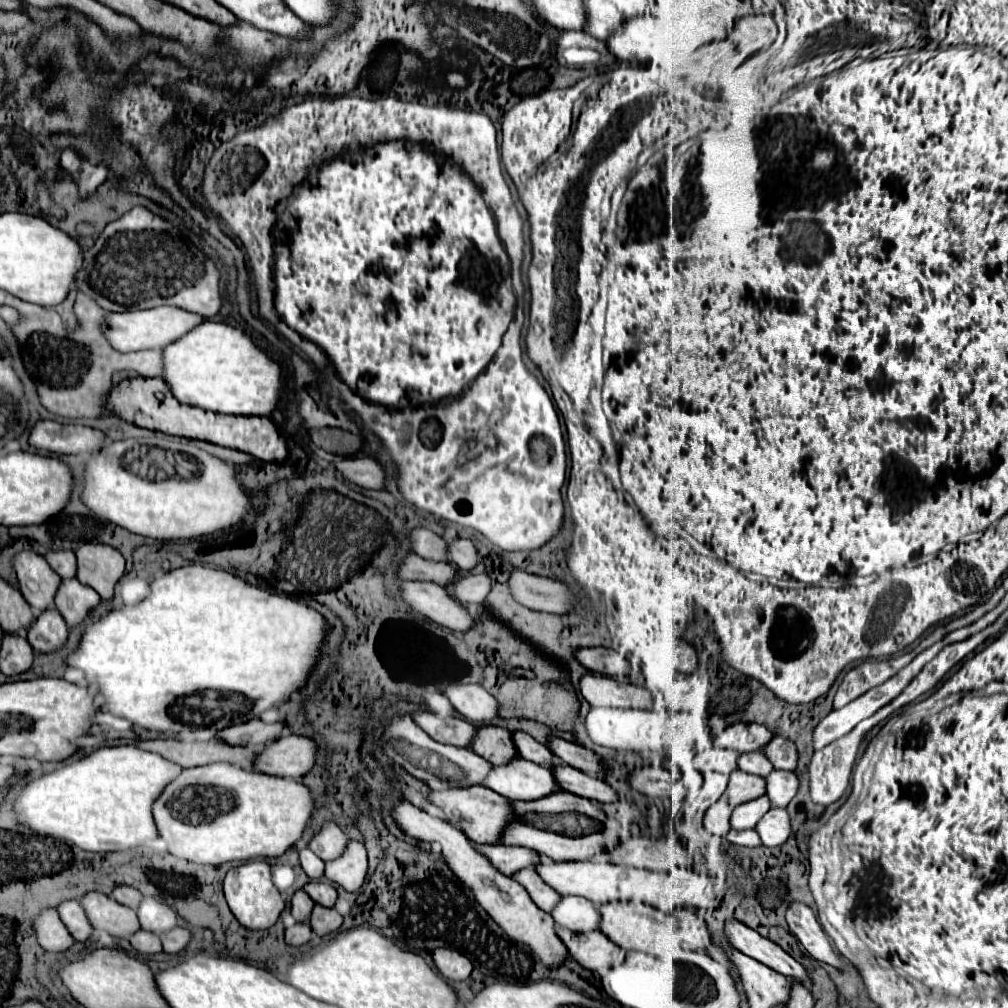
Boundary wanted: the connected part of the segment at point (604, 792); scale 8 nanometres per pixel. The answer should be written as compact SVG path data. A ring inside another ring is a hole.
M558 763L556 769L552 769L558 785L564 791L582 795L586 799L594 799L598 803L616 803L618 801L618 791L612 789L608 783L586 775L582 771L576 771L572 767L566 767L564 763Z

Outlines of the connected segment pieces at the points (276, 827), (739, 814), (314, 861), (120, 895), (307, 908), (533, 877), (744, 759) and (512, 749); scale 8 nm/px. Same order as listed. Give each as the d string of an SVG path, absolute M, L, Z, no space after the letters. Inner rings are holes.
M212 763L184 769L154 803L154 819L160 837L168 843L168 851L172 855L194 863L220 865L226 861L248 861L258 857L284 855L302 837L314 809L316 801L302 781L278 779L266 773L246 771L230 763Z
M766 795L754 799L754 801L742 803L742 805L734 807L730 823L734 829L754 829L758 825L758 821L768 813L770 807L772 807L772 803Z
M302 849L300 851L300 865L304 869L304 873L316 881L316 879L322 879L324 875L324 861L320 857L316 857L310 849Z
M128 885L116 887L112 895L114 895L114 899L116 899L118 903L122 903L122 905L126 905L126 907L130 907L130 909L138 909L138 905L140 905L140 901L142 901L142 893L136 891L134 887L128 887Z
M296 891L296 895L292 897L292 917L296 919L296 923L306 923L310 919L314 901L310 901L310 897L304 891Z
M522 869L514 875L514 879L526 887L528 895L532 897L532 901L546 913L552 913L554 905L558 905L560 901L560 893L556 893L550 885L546 885L542 881L542 877L538 877L538 873L534 873L534 869Z
M760 751L742 753L738 759L738 767L740 767L740 771L762 775L762 777L766 777L766 775L770 775L770 771L774 771L774 765L770 765L770 759L766 755L762 755Z
M482 725L474 739L472 751L488 759L492 765L506 765L518 757L512 733L494 725Z

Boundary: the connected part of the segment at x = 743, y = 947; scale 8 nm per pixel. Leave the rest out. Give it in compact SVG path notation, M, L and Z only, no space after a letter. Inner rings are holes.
M734 919L728 921L726 923L726 933L728 933L732 945L740 953L744 953L744 955L748 955L748 957L764 963L766 967L770 967L770 969L778 971L780 975L790 977L790 979L794 979L794 981L798 981L802 985L810 983L810 977L808 977L806 969L794 957L790 957L774 941L770 941L770 939L758 935L756 931L748 929L744 923L738 923Z

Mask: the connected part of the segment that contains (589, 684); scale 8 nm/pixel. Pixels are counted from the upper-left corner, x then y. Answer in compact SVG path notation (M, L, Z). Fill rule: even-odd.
M584 675L580 681L580 691L592 707L626 707L626 709L654 707L654 703L650 703L652 693L648 689L630 683L618 683L604 675Z

